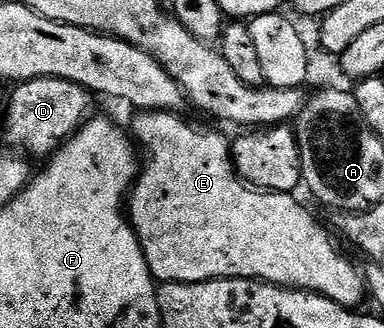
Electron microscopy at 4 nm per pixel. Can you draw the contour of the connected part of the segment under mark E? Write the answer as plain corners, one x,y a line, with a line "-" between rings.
145,110
143,112
137,113
135,115
136,119
133,120
132,126
130,125
130,134
133,139
142,147
143,153
145,155
152,154
149,158
146,158
146,161
143,163
142,169
126,199
126,217
129,222
132,223
132,230
138,236
138,240
140,241
140,247
142,248
142,252
146,256
146,264
150,268
150,272
152,273
153,279
157,283
163,284
165,282
213,282
215,278
251,278
253,282
269,282
272,286
287,286
290,290
309,290
311,294
321,294
322,296
326,296
330,300
334,300
338,304
342,304
343,306
347,306
349,308
359,307
359,302
366,298
366,285
365,285
365,275
362,273
361,267
356,267
354,263
351,262
350,259
347,258
346,255
340,254
340,250
336,247
336,242
334,239
328,235
330,233
329,227
319,222
318,219
315,218
314,215
311,214
310,211
307,210
306,207
303,206
300,202
295,202
295,197
292,194
269,194
262,190
257,190
248,185
247,182
243,181
239,174
236,172
236,167
232,165
232,147
230,145
229,139
226,137
223,138
222,135
219,134
216,130
207,130
204,126
195,126
192,122
183,122
180,119
181,115
176,112
165,112
163,110

